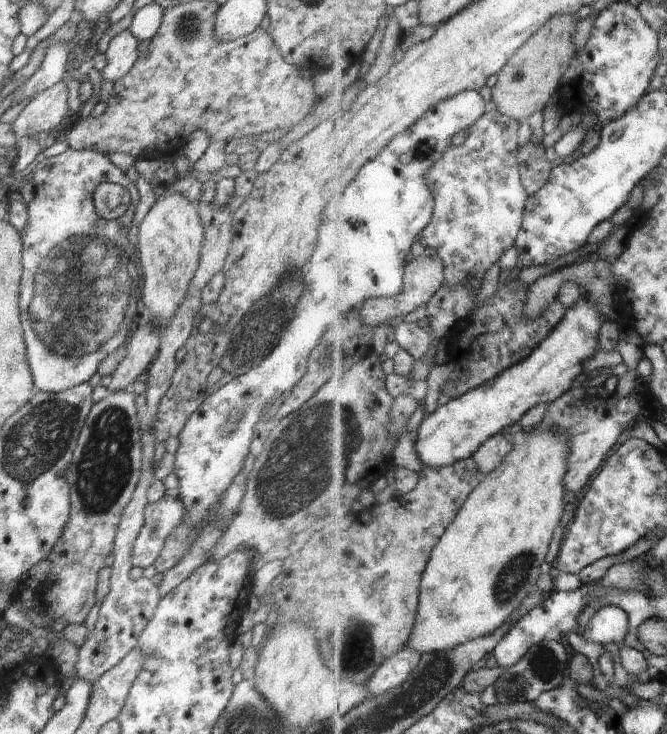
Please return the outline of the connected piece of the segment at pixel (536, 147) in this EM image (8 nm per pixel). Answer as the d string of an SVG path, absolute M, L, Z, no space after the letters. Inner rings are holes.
M535 134L522 146L518 160L520 162L521 176L526 188L532 197L550 182L553 174L553 163L546 156L546 147L541 141L536 141Z

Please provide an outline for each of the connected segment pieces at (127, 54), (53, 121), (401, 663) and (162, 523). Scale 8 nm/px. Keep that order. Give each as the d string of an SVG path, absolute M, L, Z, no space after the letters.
M128 29L114 36L109 44L105 53L106 67L101 72L104 81L115 85L120 78L130 74L134 68L140 54L138 51L139 42Z
M63 81L40 92L12 122L16 140L37 136L44 131L55 133L60 128L60 122L70 115L67 99L67 86Z
M407 645L404 650L394 654L382 664L381 670L371 679L371 696L384 696L390 690L396 690L412 676L422 662L422 652L414 646Z
M175 493L162 496L154 504L146 504L144 526L134 542L129 559L132 567L146 569L154 565L158 554L164 549L166 538L184 517L185 507Z

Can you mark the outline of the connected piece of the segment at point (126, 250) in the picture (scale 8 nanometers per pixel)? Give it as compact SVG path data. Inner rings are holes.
M68 148L66 152L59 156L52 156L44 161L40 160L34 170L34 199L27 204L28 207L28 224L26 228L20 231L22 236L22 244L24 244L24 252L22 252L23 274L21 277L19 292L20 292L20 313L22 316L22 329L24 344L26 346L26 362L32 374L32 380L35 391L43 391L46 393L60 393L74 386L79 386L83 383L88 383L90 378L98 371L100 362L111 354L122 344L127 343L129 333L137 326L138 319L149 318L150 310L144 304L141 298L142 283L144 276L141 266L137 265L137 252L135 247L127 244L128 232L132 226L132 220L139 203L139 192L133 181L132 174L122 172L118 166L111 162L106 155L92 150L73 150ZM114 183L126 188L129 191L131 202L128 210L121 218L114 220L103 220L96 214L96 206L94 206L94 190L100 184Z

